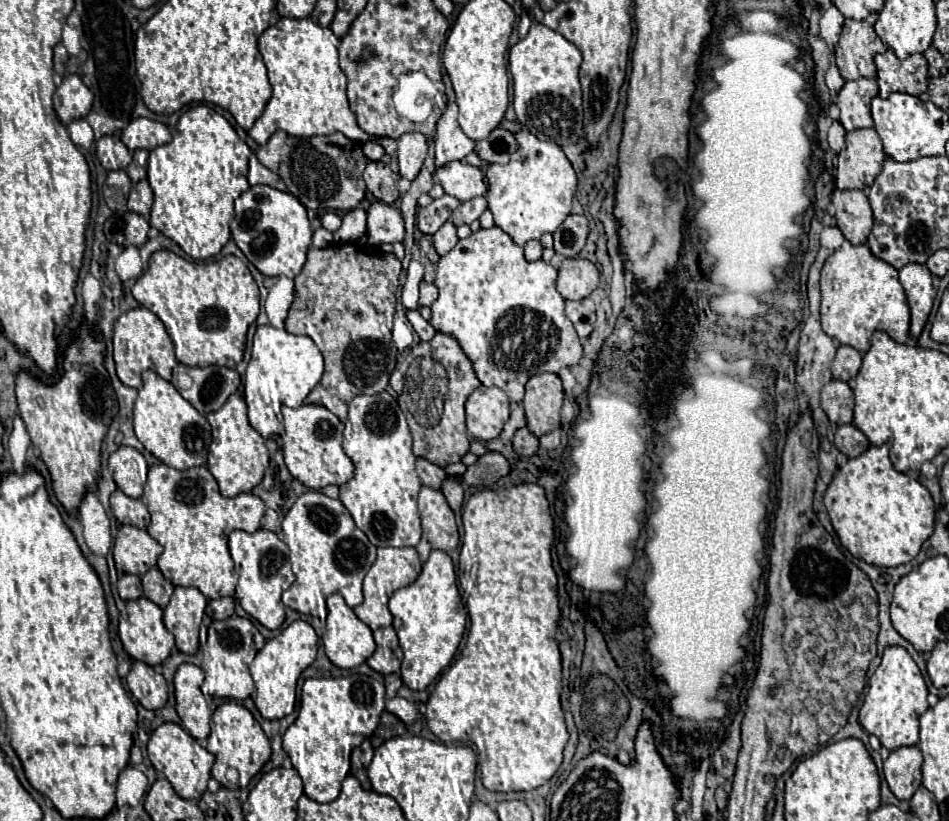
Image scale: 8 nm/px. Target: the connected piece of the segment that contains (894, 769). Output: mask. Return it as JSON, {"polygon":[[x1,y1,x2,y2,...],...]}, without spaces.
{"polygon":[[917,746,897,748,883,762,885,780,899,800,911,800,915,790,921,786,921,764,923,756]]}

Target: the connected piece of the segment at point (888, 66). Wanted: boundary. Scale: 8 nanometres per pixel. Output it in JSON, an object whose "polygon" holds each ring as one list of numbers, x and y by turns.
{"polygon":[[891,50,877,54,875,56,875,66,877,66,877,82,879,82,879,96,881,98,889,98,889,94,893,92,905,92,911,96,919,96,927,90,927,60,923,58,923,54,913,54,905,60,899,60]]}

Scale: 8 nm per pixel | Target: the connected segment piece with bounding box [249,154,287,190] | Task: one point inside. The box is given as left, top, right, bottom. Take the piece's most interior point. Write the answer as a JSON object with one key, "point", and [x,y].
{"point":[258,174]}

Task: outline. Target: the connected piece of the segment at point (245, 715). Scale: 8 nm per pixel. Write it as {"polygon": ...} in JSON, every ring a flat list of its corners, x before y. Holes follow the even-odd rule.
{"polygon":[[233,700,221,704,213,712,211,734,207,738,206,749,215,756,215,764,213,764,211,774,225,788,245,788,249,784,249,780,265,766,265,762,271,756,269,740,263,732,263,728,259,726,259,722,253,718,253,714,243,704,237,704],[229,768,235,768,239,772,239,780,235,784,227,782,227,778,225,778,225,772]]}

